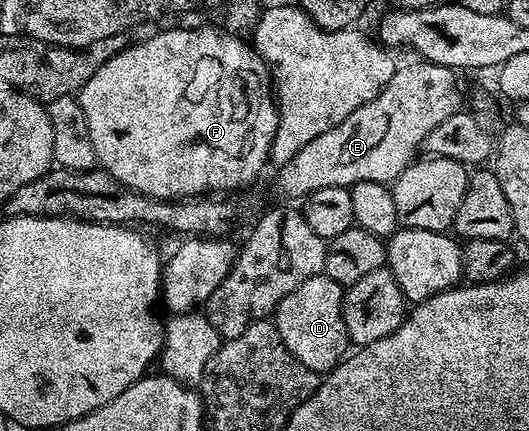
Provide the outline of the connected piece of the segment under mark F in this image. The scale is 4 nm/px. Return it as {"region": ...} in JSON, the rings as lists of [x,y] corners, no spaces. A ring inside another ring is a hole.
{"region":[[[204,25],[208,27],[172,27],[169,31],[160,31],[157,35],[152,35],[149,39],[144,39],[141,43],[133,42],[126,49],[122,49],[114,57],[110,57],[110,61],[106,61],[106,65],[102,65],[102,69],[98,69],[98,73],[94,73],[94,77],[90,77],[90,81],[86,81],[86,85],[78,93],[80,104],[82,105],[82,113],[86,113],[86,125],[90,128],[90,141],[94,141],[94,153],[96,154],[96,162],[103,170],[110,173],[110,177],[114,177],[122,185],[126,185],[130,189],[134,189],[138,193],[142,193],[146,197],[154,197],[155,199],[194,199],[197,195],[211,195],[213,193],[240,193],[248,187],[260,175],[260,170],[264,167],[264,162],[269,162],[272,154],[272,142],[276,136],[278,129],[278,121],[280,120],[280,112],[278,104],[274,98],[274,88],[272,85],[272,77],[268,74],[268,66],[264,64],[264,58],[256,52],[255,46],[251,42],[243,43],[239,34],[221,29],[216,25]]]}

